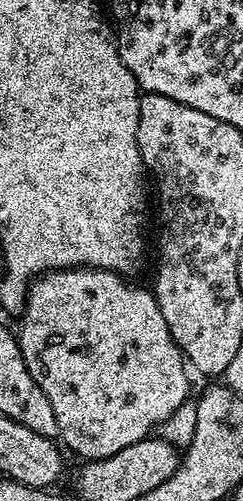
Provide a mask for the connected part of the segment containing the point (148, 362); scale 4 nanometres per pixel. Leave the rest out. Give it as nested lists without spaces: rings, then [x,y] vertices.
[[[67,267],[63,271],[47,271],[38,275],[28,284],[25,297],[25,309],[20,312],[21,331],[16,332],[17,344],[23,353],[23,361],[27,365],[27,373],[35,377],[35,385],[47,393],[47,401],[51,401],[51,409],[55,409],[55,421],[60,442],[66,448],[70,447],[85,461],[111,457],[111,453],[119,453],[119,449],[127,449],[127,445],[135,445],[141,439],[150,438],[156,423],[165,423],[185,403],[189,395],[190,368],[187,360],[177,348],[177,343],[171,337],[171,329],[167,329],[167,321],[163,321],[163,313],[159,313],[157,299],[148,286],[136,287],[124,275],[116,275],[113,271],[104,271],[98,267]]]

